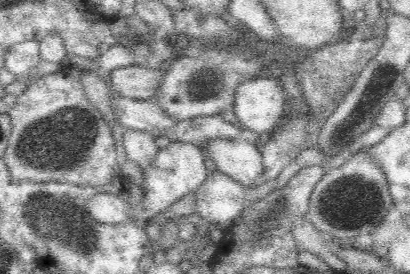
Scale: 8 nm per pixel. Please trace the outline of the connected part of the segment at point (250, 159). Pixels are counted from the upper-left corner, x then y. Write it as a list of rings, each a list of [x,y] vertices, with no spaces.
[[[215,139],[207,143],[207,149],[217,165],[217,171],[241,183],[245,191],[263,183],[263,153],[257,139]]]

